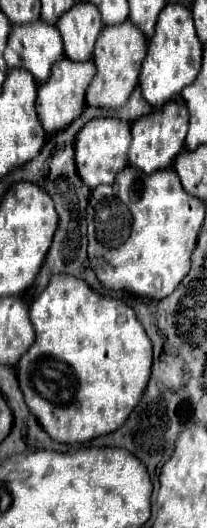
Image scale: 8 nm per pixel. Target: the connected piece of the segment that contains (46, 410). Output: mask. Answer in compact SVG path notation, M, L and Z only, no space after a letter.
M54 274L42 294L30 306L36 332L34 344L16 364L16 378L26 406L38 424L56 442L86 442L114 432L138 404L152 366L152 344L134 310L124 302L94 292L84 280L70 274Z

